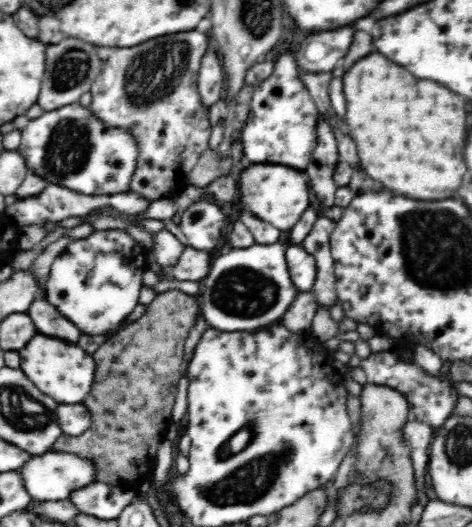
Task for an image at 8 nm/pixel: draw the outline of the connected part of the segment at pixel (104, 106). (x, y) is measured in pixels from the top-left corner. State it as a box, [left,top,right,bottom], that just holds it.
[89,31,211,202]

